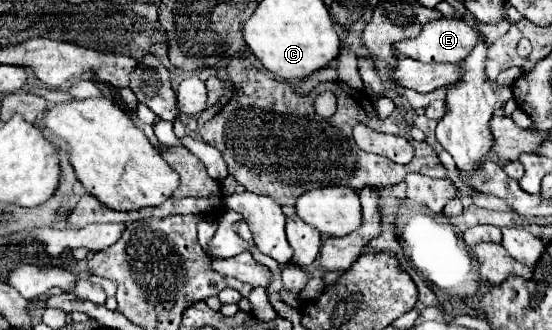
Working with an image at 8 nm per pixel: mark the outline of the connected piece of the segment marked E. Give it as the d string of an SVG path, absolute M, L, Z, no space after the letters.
M440 18L440 20L424 24L416 38L396 42L394 50L400 56L408 56L408 58L414 58L414 60L420 60L420 62L436 62L436 64L452 62L454 64L454 62L464 60L466 54L472 52L472 46L476 46L478 38L480 36L478 36L476 26L468 26L464 20L458 20L458 18L452 18L452 20Z

